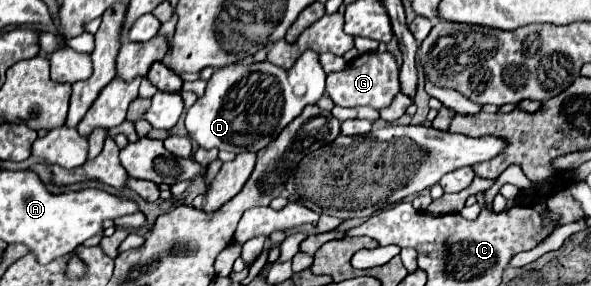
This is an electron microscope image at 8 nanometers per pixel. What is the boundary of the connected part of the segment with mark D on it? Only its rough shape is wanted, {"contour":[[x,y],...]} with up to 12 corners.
{"contour":[[315,50],[213,72],[189,136],[235,154],[269,146],[323,94]]}

